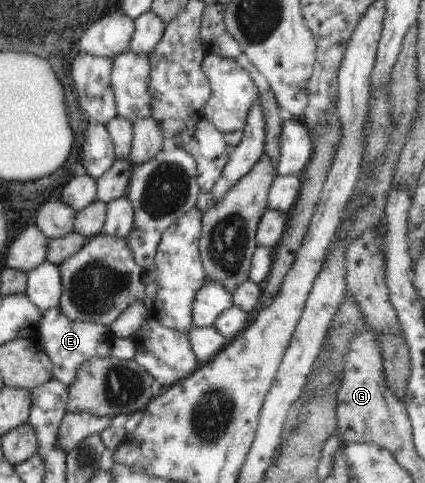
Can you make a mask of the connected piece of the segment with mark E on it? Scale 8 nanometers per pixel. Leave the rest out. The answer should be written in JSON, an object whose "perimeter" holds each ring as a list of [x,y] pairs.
{"perimeter":[[[47,309],[42,313],[38,323],[36,339],[53,363],[53,377],[69,387],[74,382],[77,369],[84,361],[89,358],[111,355],[110,349],[115,335],[109,330],[109,326],[95,324],[91,321],[72,321],[58,309]]]}

